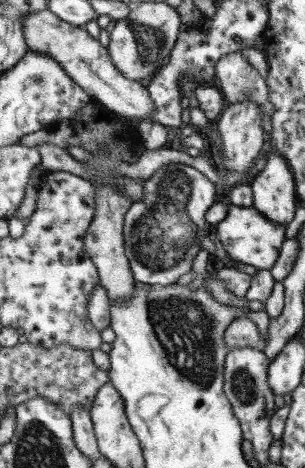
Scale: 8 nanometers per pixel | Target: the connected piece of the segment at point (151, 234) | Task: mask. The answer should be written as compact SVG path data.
M181 163L162 165L143 184L144 199L133 203L125 218L124 239L131 270L136 280L146 285L172 285L196 270L202 240L214 229L206 216L219 190L202 172Z

